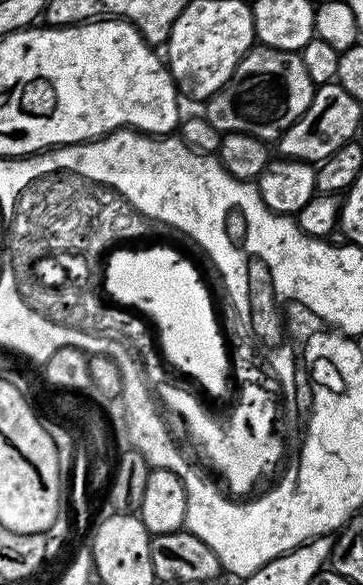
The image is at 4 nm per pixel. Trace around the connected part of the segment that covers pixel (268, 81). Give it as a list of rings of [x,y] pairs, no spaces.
[[[254,47],[242,56],[229,83],[205,102],[204,116],[222,133],[232,133],[244,126],[246,132],[255,133],[261,141],[274,143],[300,115],[304,115],[304,111],[308,111],[315,88],[298,53]]]

